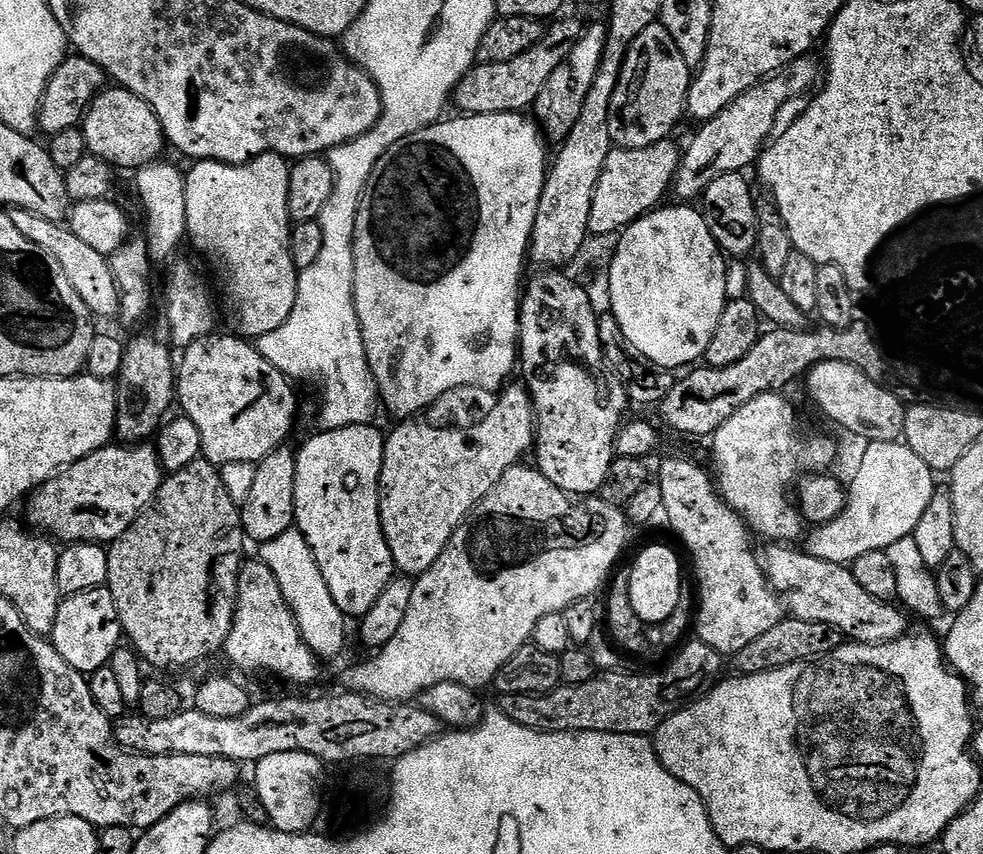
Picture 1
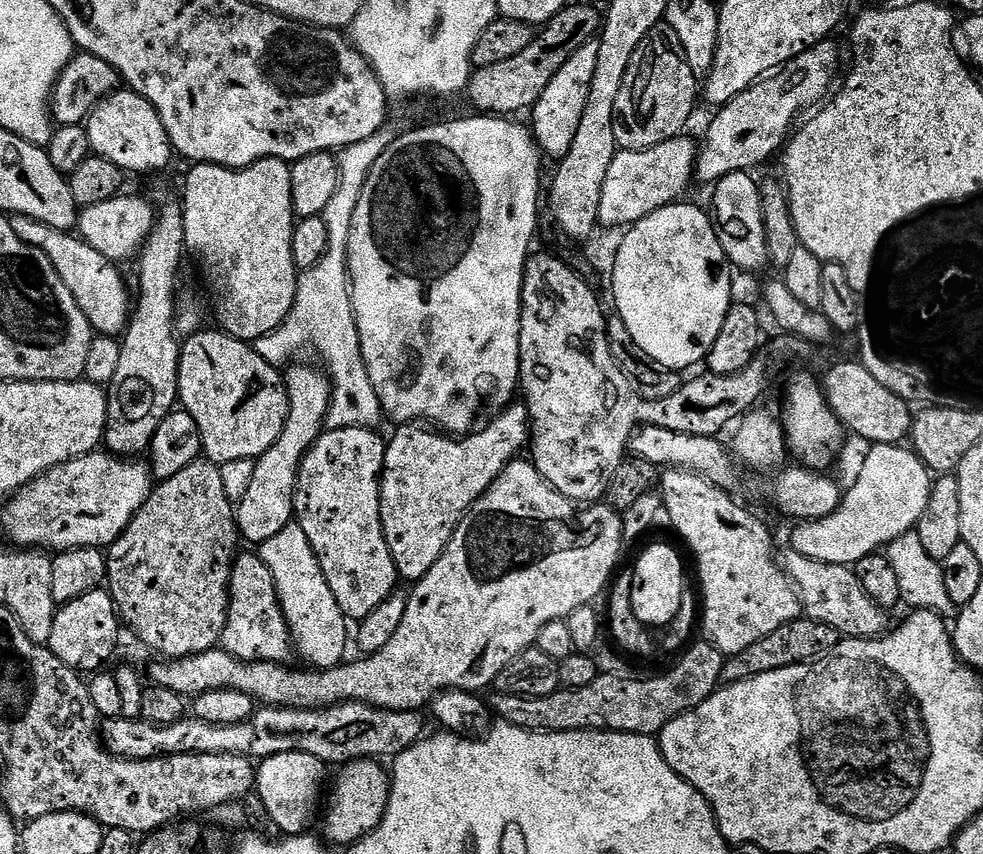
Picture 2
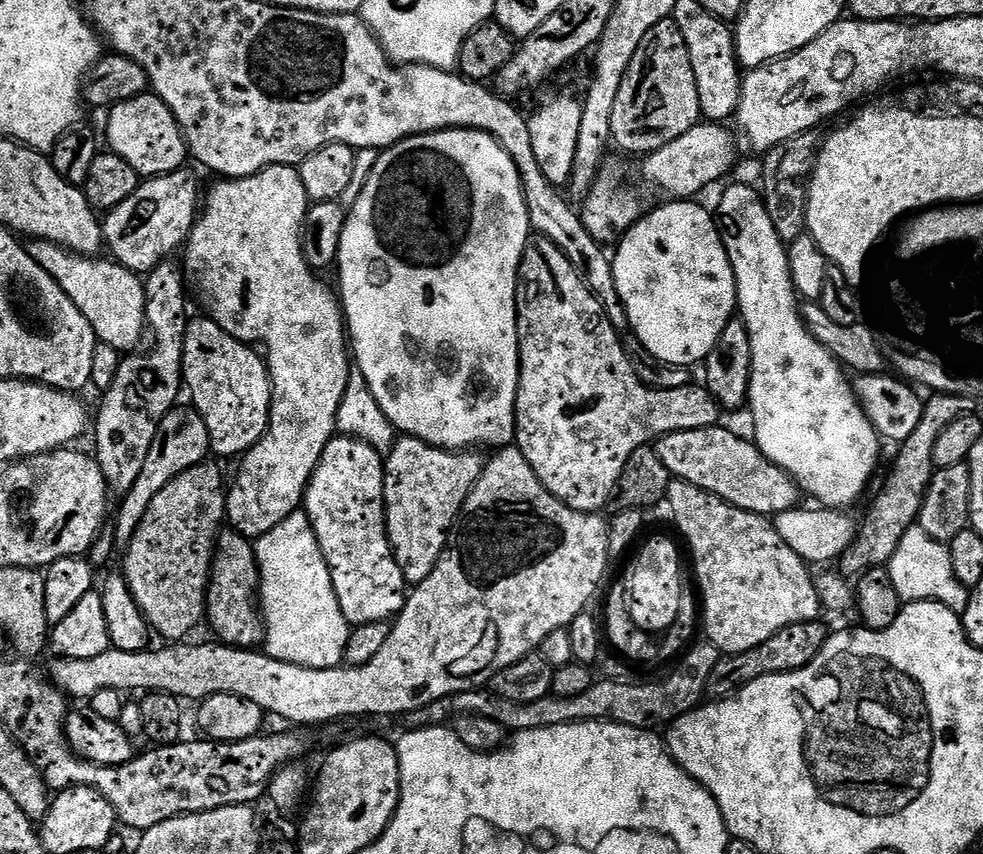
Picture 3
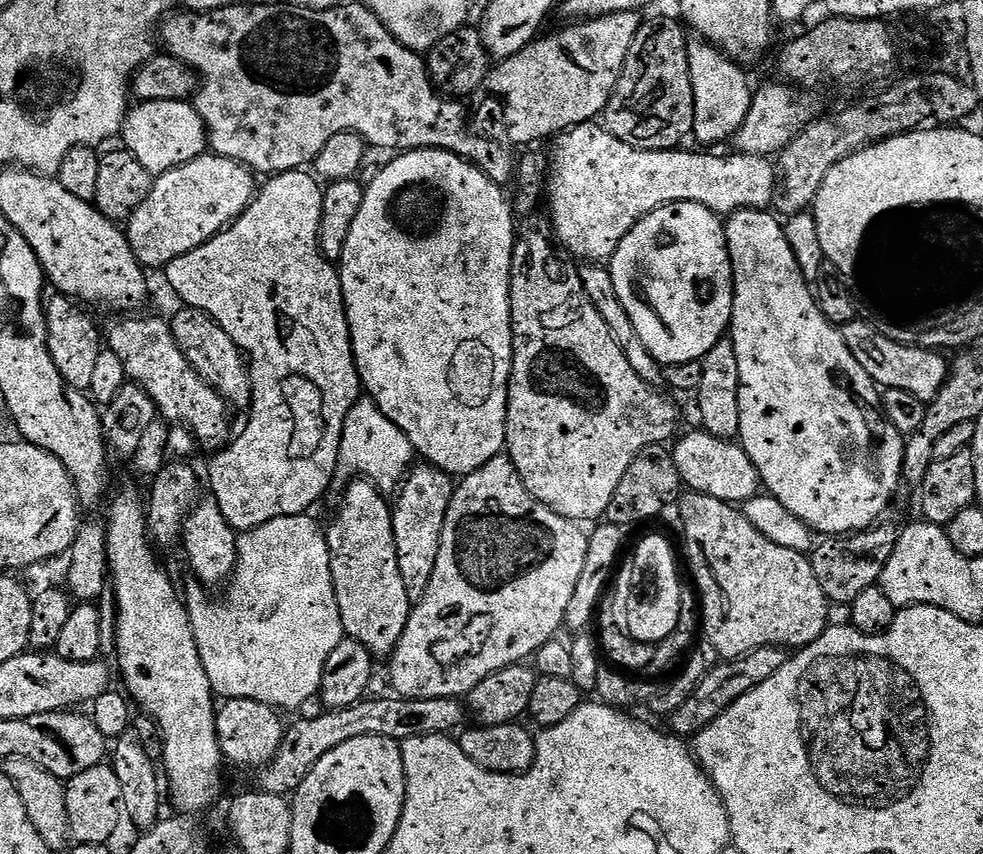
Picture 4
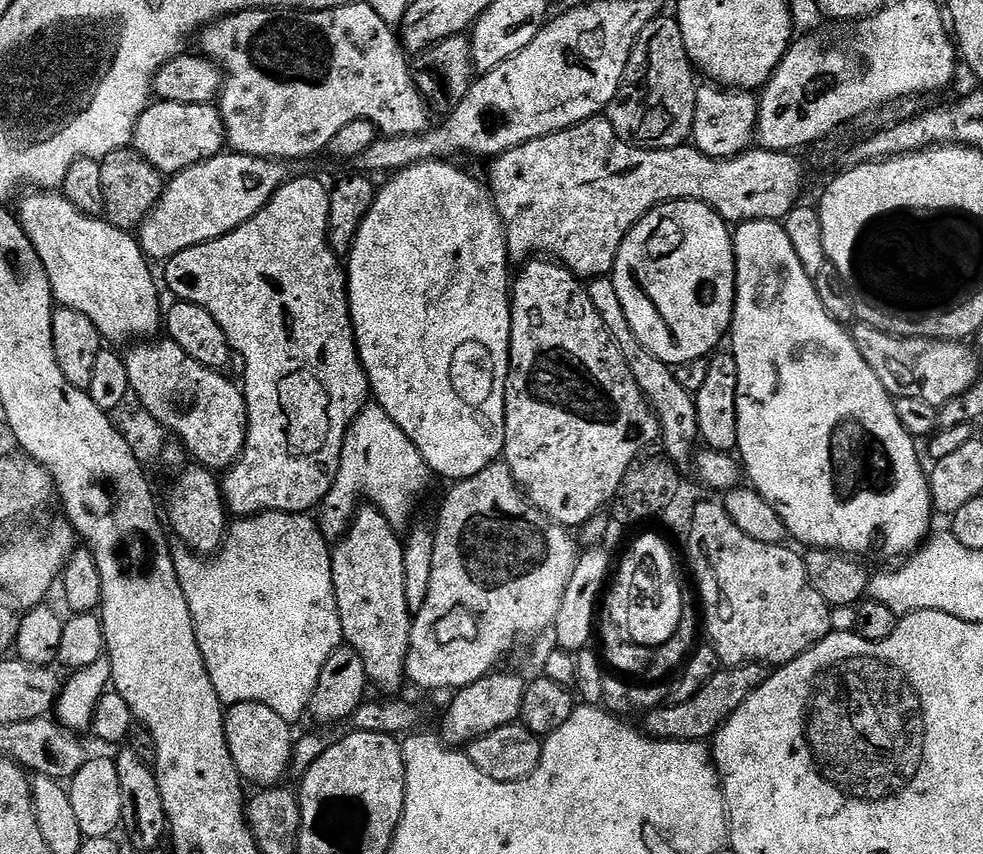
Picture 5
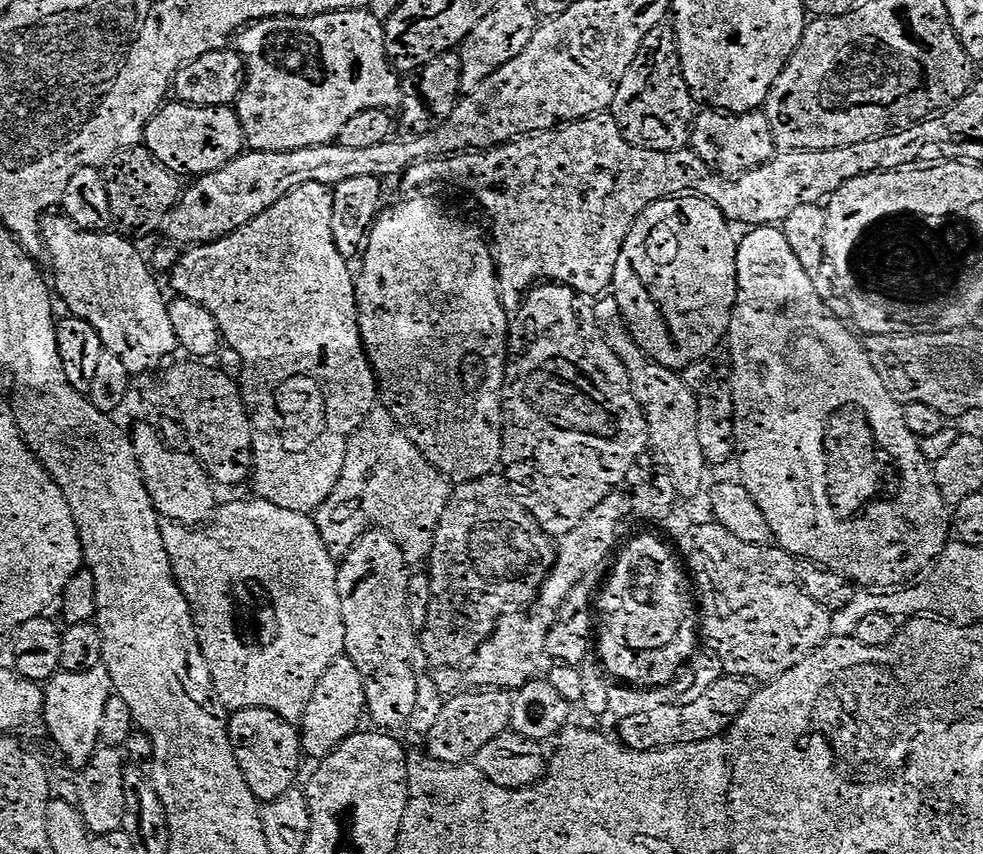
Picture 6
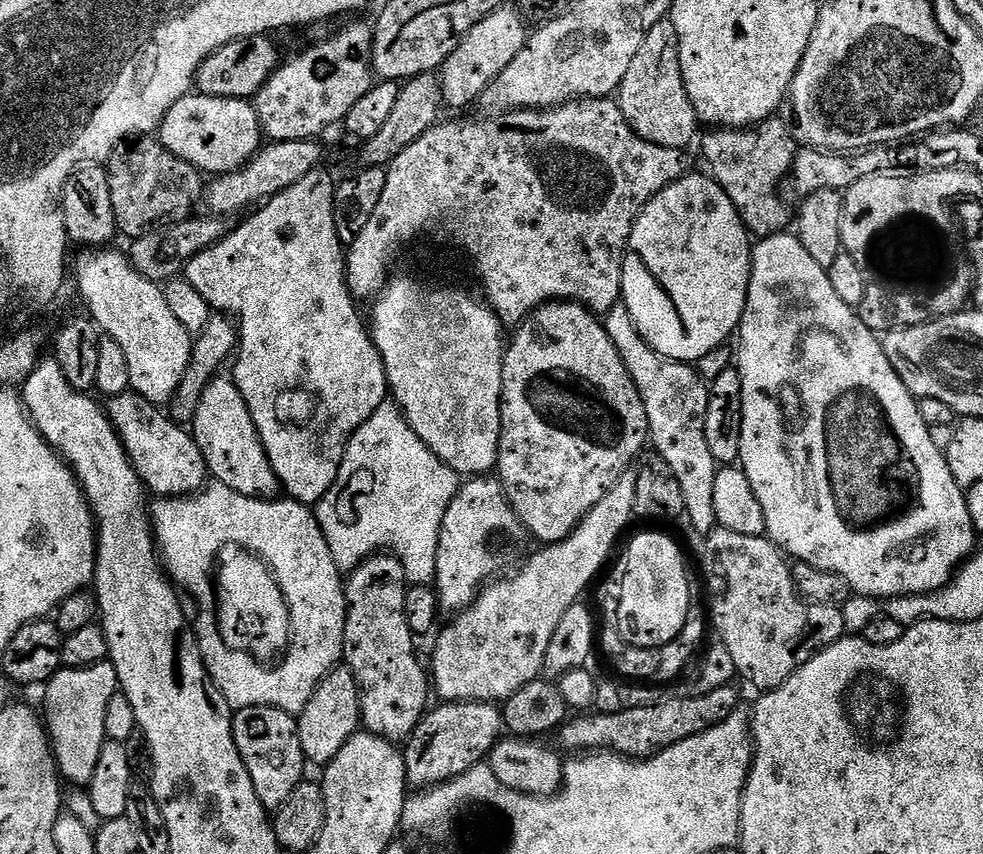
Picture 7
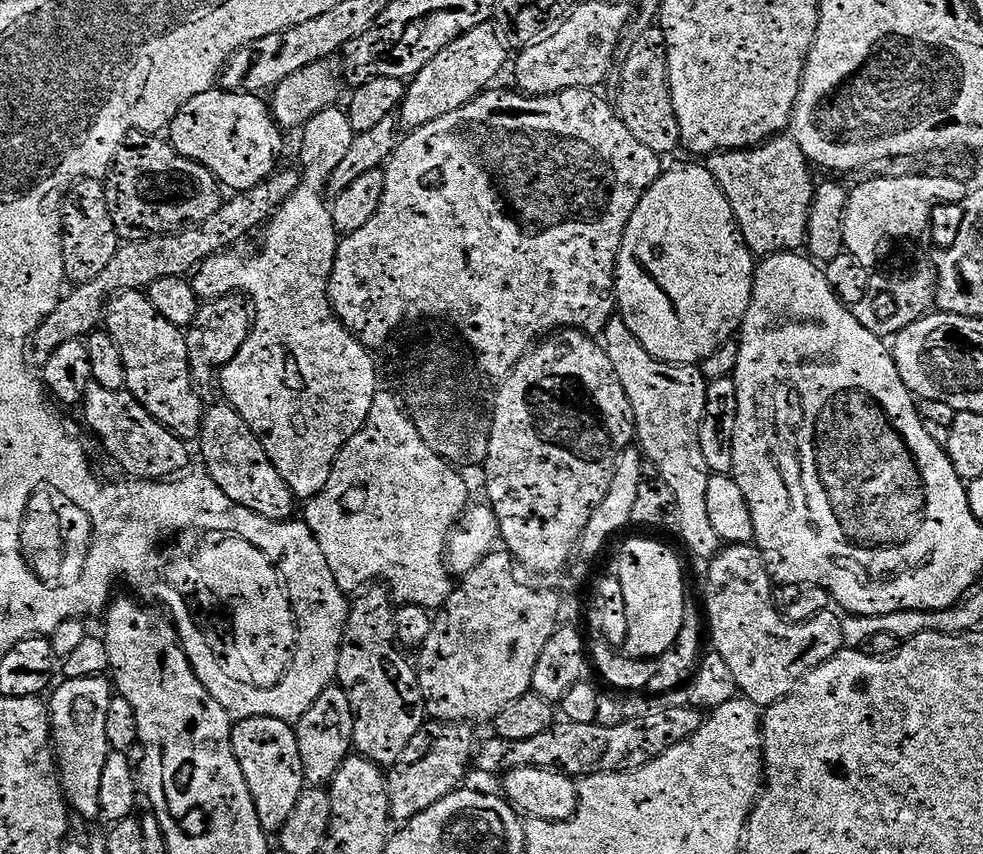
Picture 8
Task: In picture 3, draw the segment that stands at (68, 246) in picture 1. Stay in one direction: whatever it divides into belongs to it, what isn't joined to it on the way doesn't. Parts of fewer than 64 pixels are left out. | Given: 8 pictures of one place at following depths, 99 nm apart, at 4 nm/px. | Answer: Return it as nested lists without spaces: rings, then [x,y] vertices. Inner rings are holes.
[[[35,238],[27,241],[26,247],[30,258],[42,266],[62,286],[66,298],[82,310],[86,322],[92,324],[92,329],[97,341],[106,346],[114,346],[120,353],[128,354],[140,344],[140,339],[146,334],[148,314],[146,306],[148,299],[144,293],[144,280],[137,273],[124,268],[111,259],[87,258],[80,254],[69,252],[65,248],[59,248],[48,240]]]

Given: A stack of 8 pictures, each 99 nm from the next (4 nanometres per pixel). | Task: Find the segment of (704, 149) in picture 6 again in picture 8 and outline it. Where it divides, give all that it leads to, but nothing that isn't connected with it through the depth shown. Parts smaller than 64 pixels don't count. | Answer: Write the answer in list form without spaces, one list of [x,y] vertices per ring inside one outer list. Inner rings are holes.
[[[791,134],[773,136],[750,148],[736,148],[732,152],[715,152],[707,157],[706,167],[718,182],[718,186],[726,194],[730,206],[734,210],[736,225],[744,236],[748,248],[757,257],[775,256],[778,252],[794,252],[803,249],[809,239],[808,223],[812,217],[812,206],[816,202],[817,181],[812,181],[813,165],[802,154],[802,146]]]

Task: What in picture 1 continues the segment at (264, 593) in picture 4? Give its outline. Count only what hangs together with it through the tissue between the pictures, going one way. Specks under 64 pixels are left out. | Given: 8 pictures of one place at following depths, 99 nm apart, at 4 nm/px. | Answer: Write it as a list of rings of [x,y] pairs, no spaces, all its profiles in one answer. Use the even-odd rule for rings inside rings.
[[[290,527],[286,534],[278,534],[278,538],[263,541],[259,548],[259,559],[270,566],[270,570],[274,570],[274,578],[278,578],[278,586],[282,586],[282,594],[298,622],[300,637],[306,641],[308,649],[324,662],[342,655],[346,617],[338,602],[330,598],[330,586],[326,586],[326,578],[322,578],[322,570],[318,570],[318,562],[300,529]]]

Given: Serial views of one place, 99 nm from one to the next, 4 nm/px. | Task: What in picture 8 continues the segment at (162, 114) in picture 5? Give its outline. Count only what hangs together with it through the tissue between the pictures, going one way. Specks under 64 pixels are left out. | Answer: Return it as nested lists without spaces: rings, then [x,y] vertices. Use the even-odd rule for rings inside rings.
[[[219,87],[211,88],[206,94],[190,98],[190,102],[178,110],[166,129],[167,139],[175,152],[206,166],[206,170],[214,173],[225,189],[232,188],[233,193],[248,191],[277,171],[276,163],[284,148],[285,133],[272,117],[271,107],[260,100],[263,99],[259,95],[250,92],[225,92]]]

